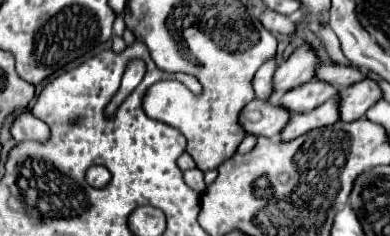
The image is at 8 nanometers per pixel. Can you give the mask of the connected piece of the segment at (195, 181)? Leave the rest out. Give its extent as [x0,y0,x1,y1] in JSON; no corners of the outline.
[183,168,205,194]

